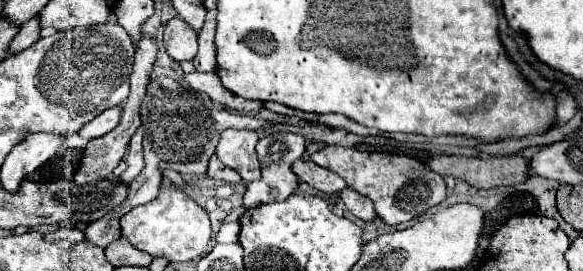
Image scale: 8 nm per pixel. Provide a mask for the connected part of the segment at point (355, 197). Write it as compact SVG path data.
M345 188L345 190L341 192L341 200L345 202L347 210L349 210L353 216L357 216L357 218L361 218L361 220L365 220L365 222L375 218L373 204L371 204L371 200L369 200L367 196L361 196L361 194L357 194L355 190Z

